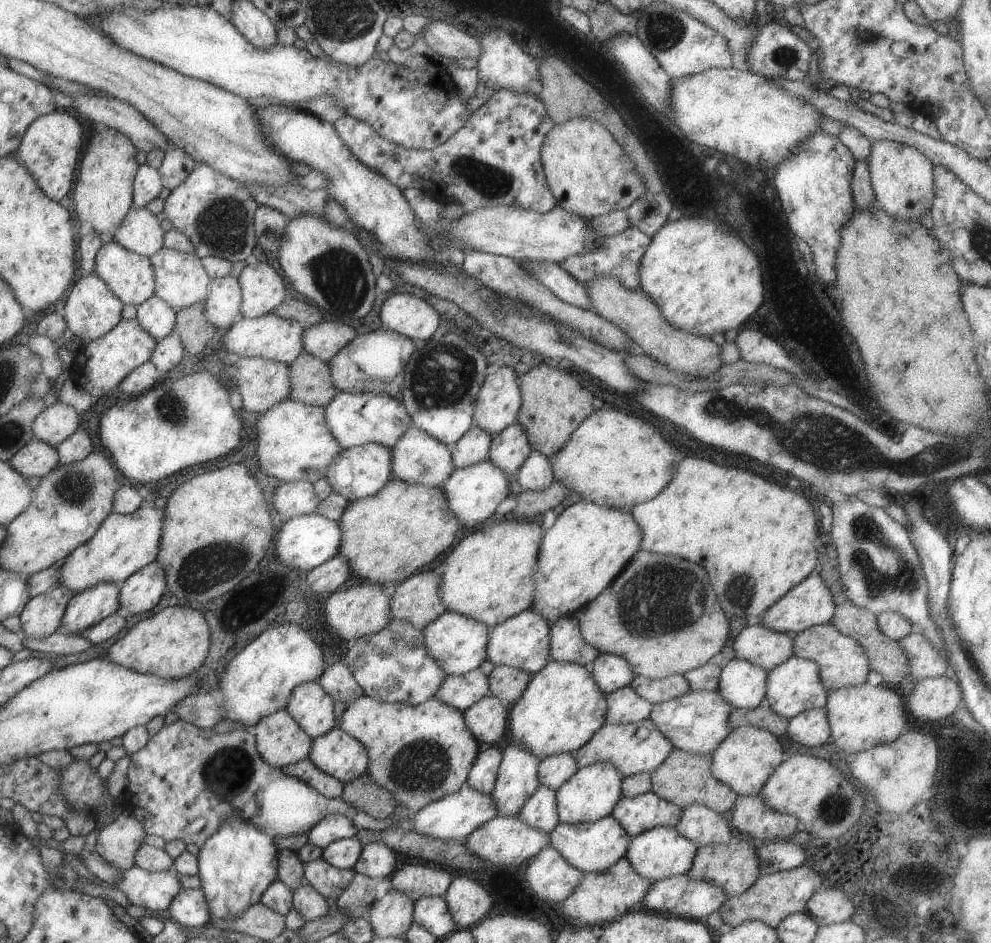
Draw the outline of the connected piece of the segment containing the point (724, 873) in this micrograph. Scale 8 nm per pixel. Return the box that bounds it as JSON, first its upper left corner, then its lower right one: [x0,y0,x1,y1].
[686,841,760,896]

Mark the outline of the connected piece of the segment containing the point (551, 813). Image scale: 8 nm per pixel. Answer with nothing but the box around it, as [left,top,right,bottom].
[518,785,558,834]

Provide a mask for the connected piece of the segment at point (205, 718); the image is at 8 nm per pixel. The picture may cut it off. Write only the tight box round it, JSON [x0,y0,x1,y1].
[170,692,223,729]

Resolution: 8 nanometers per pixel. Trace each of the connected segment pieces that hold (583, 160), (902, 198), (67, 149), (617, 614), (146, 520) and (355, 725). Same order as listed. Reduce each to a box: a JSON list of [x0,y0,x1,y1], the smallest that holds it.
[[540,116,647,218],[865,140,934,220],[13,107,83,201],[576,549,729,679],[59,506,163,595],[339,695,478,813]]

